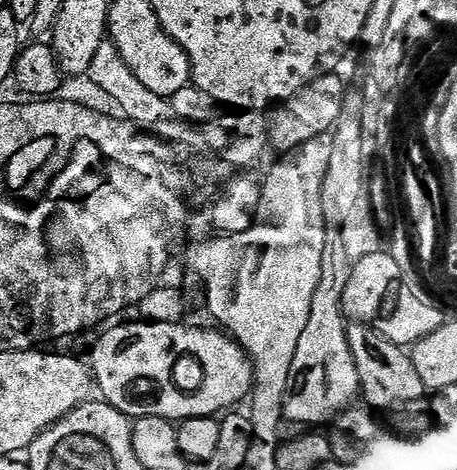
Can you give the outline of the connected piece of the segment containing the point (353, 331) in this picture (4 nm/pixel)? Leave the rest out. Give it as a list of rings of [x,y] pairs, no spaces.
[[[352,322],[347,325],[348,342],[357,364],[362,400],[369,409],[377,413],[392,415],[391,427],[400,434],[424,434],[430,424],[430,400],[418,370],[414,370],[411,355],[401,345],[390,342],[390,338],[380,335],[379,327]]]

